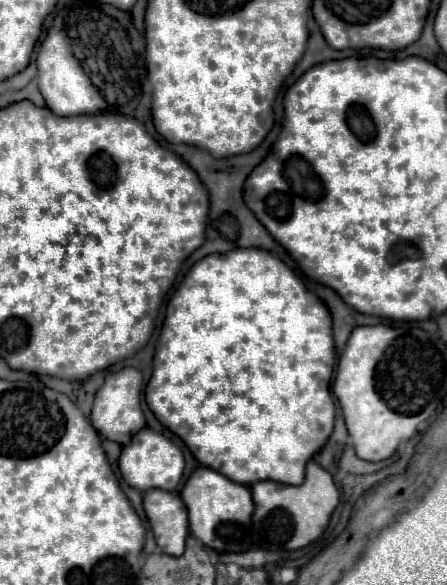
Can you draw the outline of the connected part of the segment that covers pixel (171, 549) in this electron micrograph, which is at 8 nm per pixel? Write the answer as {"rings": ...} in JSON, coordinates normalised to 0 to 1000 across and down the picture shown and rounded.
{"rings":[[[333,836],[320,846],[320,870],[356,938],[374,949],[405,949],[423,911],[418,870],[405,850],[365,836]]]}

